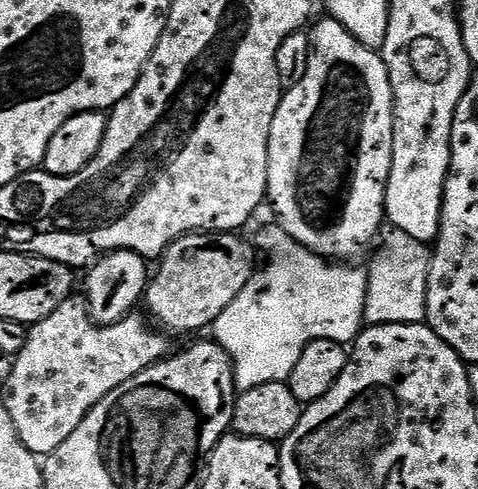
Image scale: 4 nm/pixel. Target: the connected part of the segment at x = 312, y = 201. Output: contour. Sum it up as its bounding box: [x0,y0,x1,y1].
[267,18,396,262]

